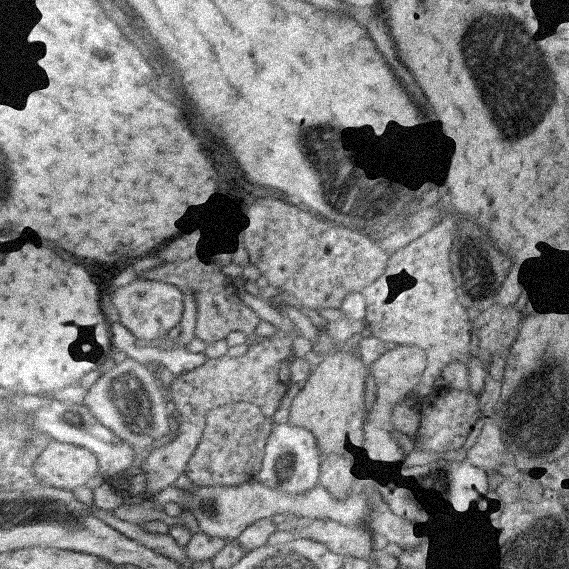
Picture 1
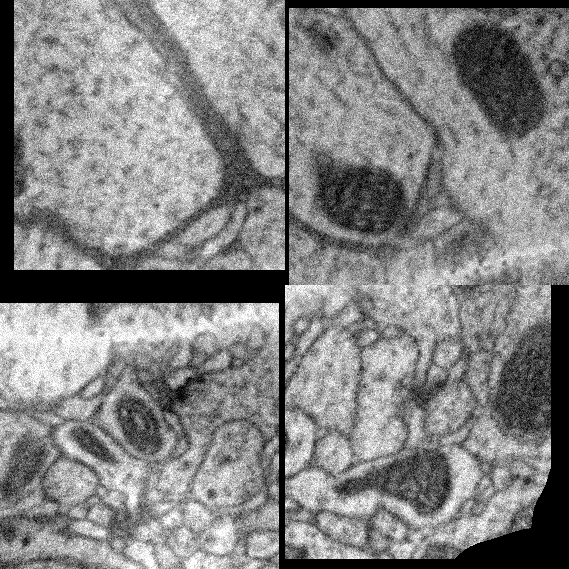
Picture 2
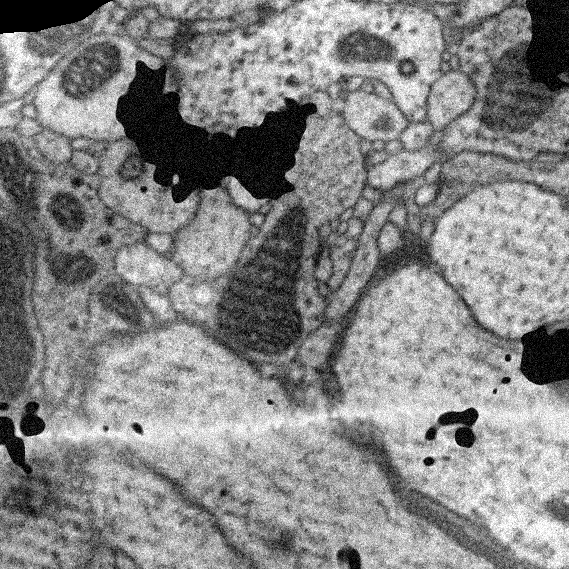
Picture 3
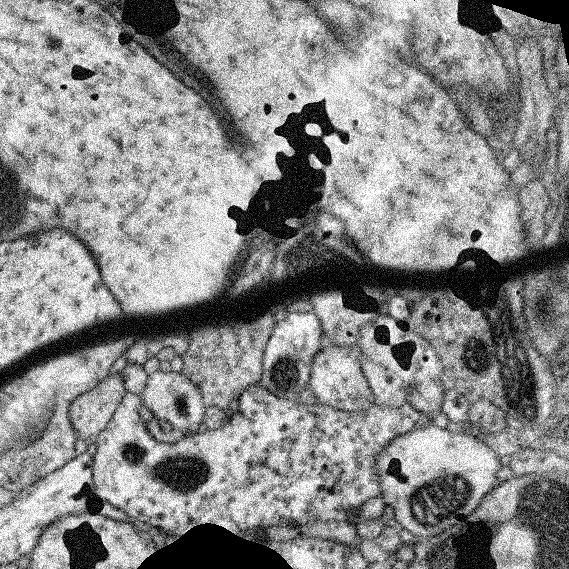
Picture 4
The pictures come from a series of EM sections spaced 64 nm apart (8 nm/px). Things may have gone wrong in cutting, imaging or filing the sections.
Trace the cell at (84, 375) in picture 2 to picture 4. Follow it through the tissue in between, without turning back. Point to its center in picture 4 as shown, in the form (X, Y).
(35, 310)

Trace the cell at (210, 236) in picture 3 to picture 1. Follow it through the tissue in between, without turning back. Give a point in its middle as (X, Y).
(332, 405)

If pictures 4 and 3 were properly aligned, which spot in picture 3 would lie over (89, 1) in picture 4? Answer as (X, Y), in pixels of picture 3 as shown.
(521, 554)

